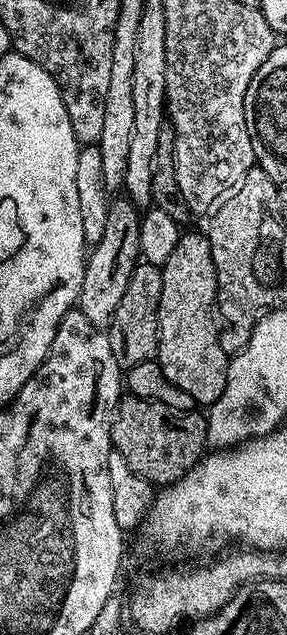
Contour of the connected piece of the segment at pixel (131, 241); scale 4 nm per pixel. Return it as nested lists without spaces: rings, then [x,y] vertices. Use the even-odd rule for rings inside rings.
[[[128,197],[117,198],[110,202],[107,209],[107,225],[103,225],[103,237],[99,237],[99,241],[92,244],[88,252],[83,285],[77,298],[83,317],[87,317],[91,325],[102,329],[108,328],[110,321],[115,317],[115,309],[119,309],[119,301],[127,289],[127,281],[131,281],[131,273],[136,269],[141,253],[139,245],[141,215],[138,204]]]

